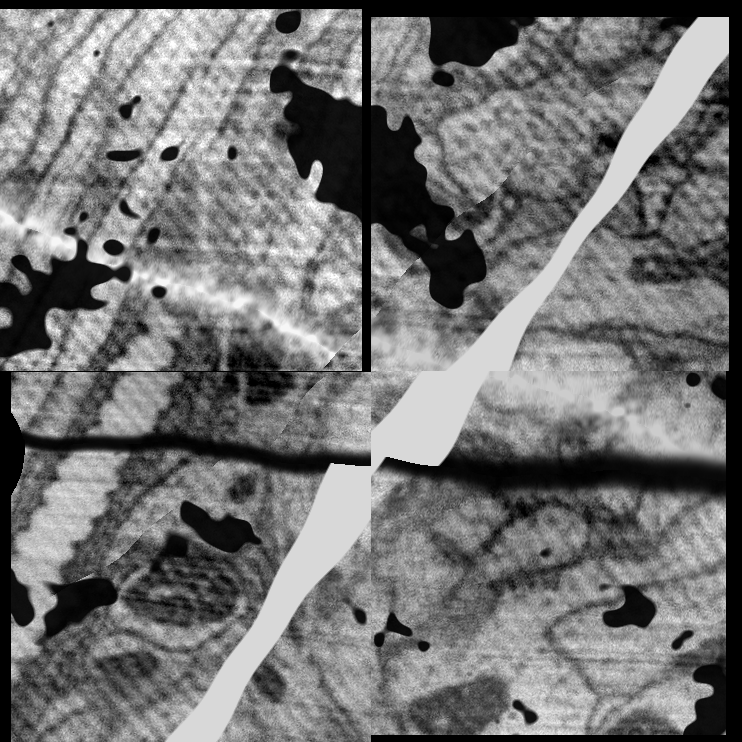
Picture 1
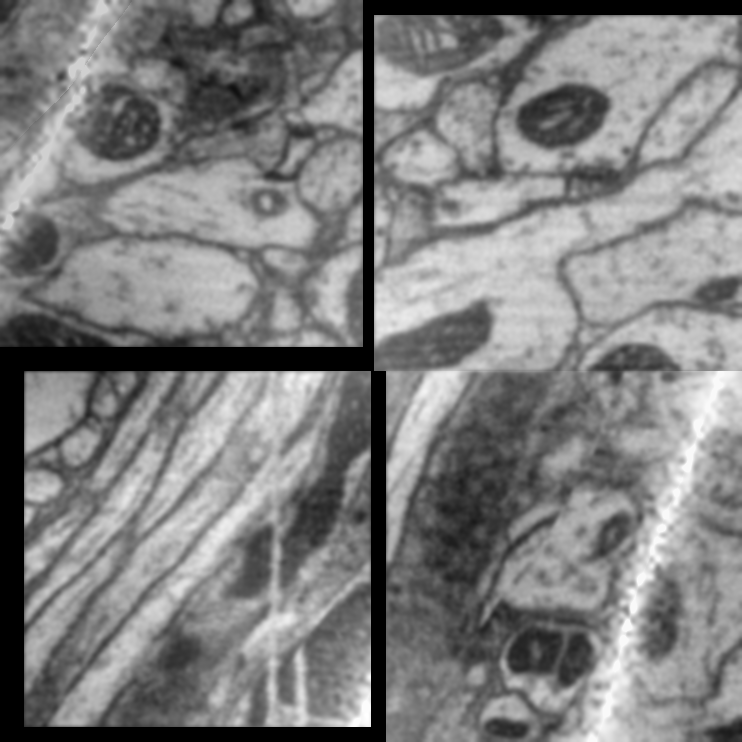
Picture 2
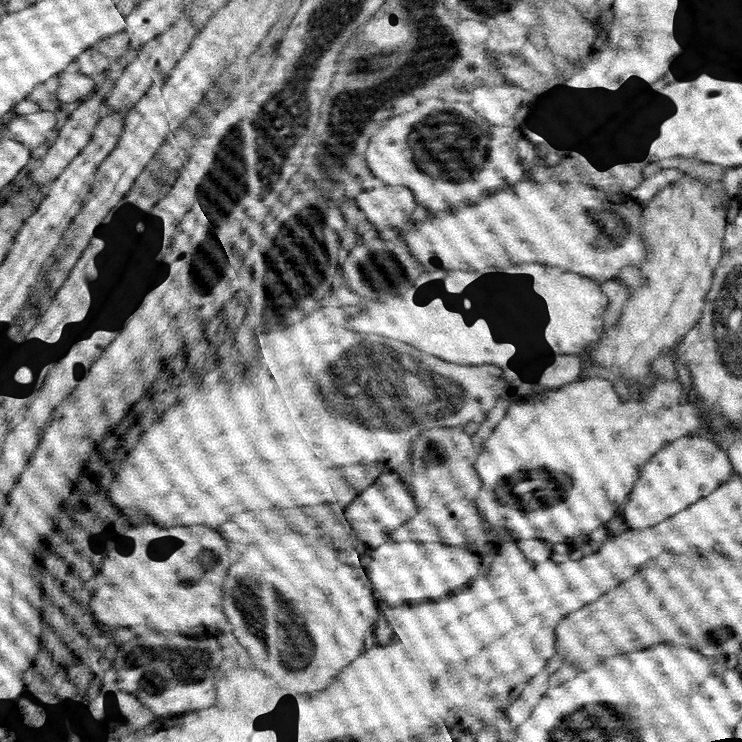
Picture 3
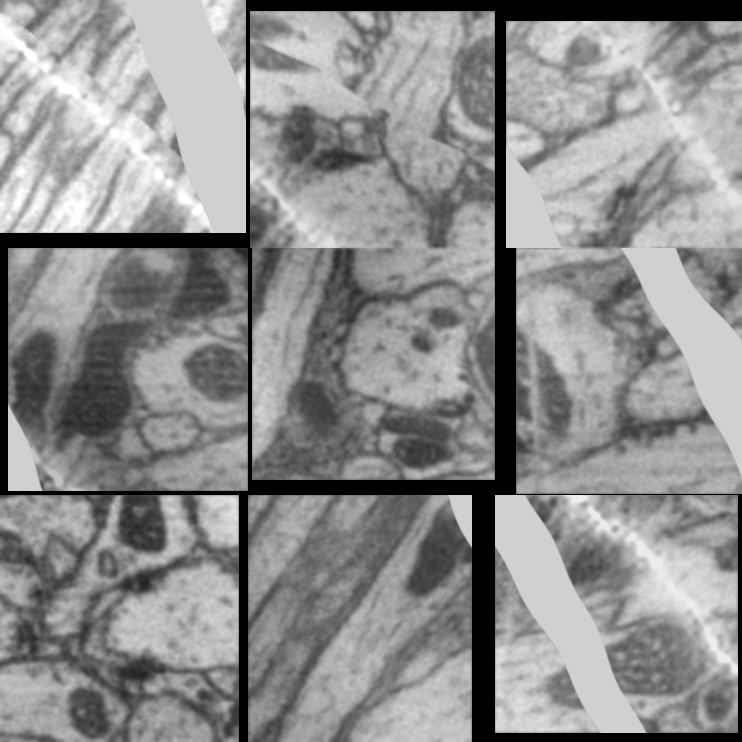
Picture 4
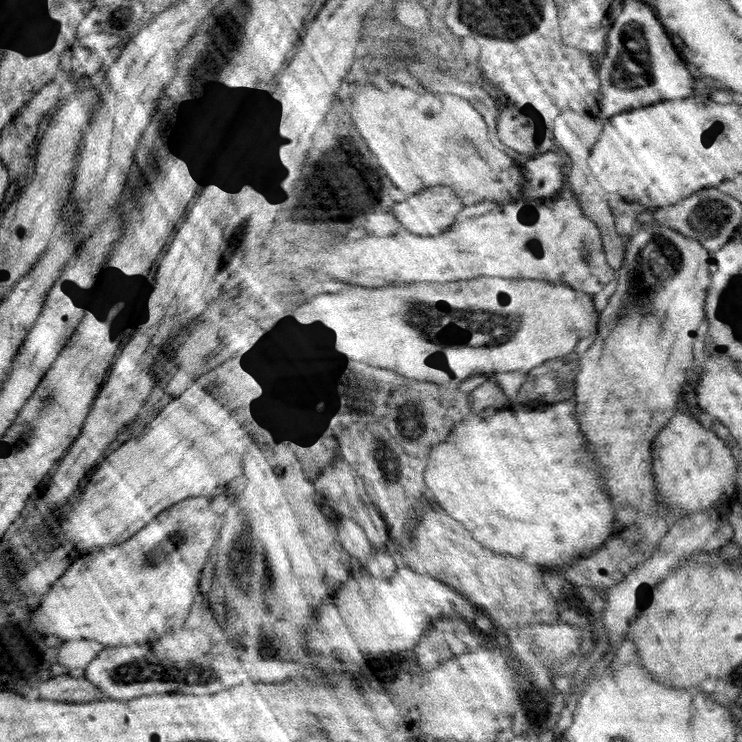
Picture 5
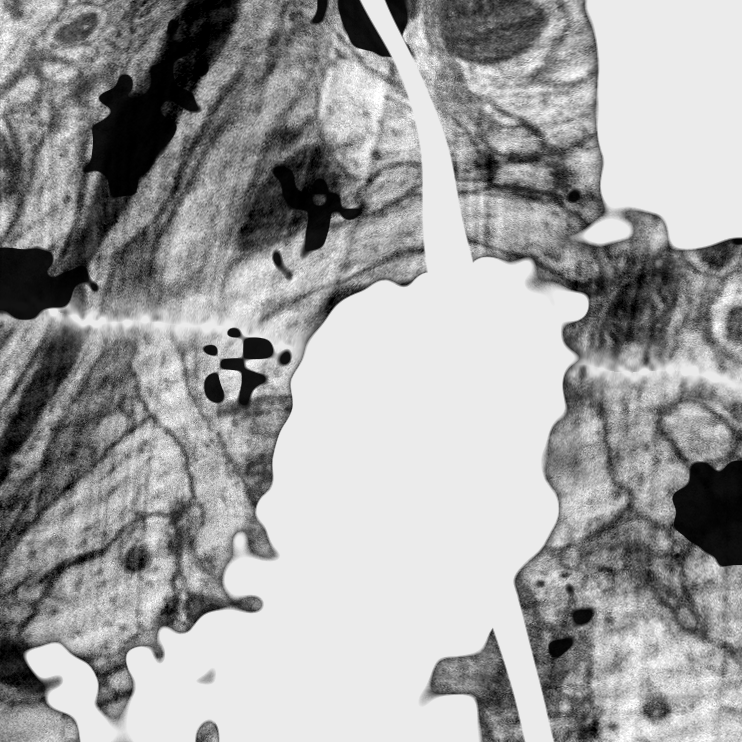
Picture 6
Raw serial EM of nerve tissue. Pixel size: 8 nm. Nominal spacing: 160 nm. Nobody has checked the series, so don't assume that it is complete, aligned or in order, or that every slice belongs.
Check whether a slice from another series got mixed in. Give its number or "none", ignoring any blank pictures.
none

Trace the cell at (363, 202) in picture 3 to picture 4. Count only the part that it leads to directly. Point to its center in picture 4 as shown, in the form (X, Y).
(168, 433)

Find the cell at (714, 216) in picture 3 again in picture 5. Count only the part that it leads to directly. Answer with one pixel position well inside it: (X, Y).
(635, 369)

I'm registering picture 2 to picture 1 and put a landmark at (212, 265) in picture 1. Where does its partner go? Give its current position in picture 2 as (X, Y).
(281, 610)

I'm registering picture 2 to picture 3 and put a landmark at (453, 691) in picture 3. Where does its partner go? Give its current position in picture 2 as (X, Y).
(491, 332)

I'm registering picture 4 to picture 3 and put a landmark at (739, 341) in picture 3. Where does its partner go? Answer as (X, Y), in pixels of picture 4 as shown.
(489, 114)

